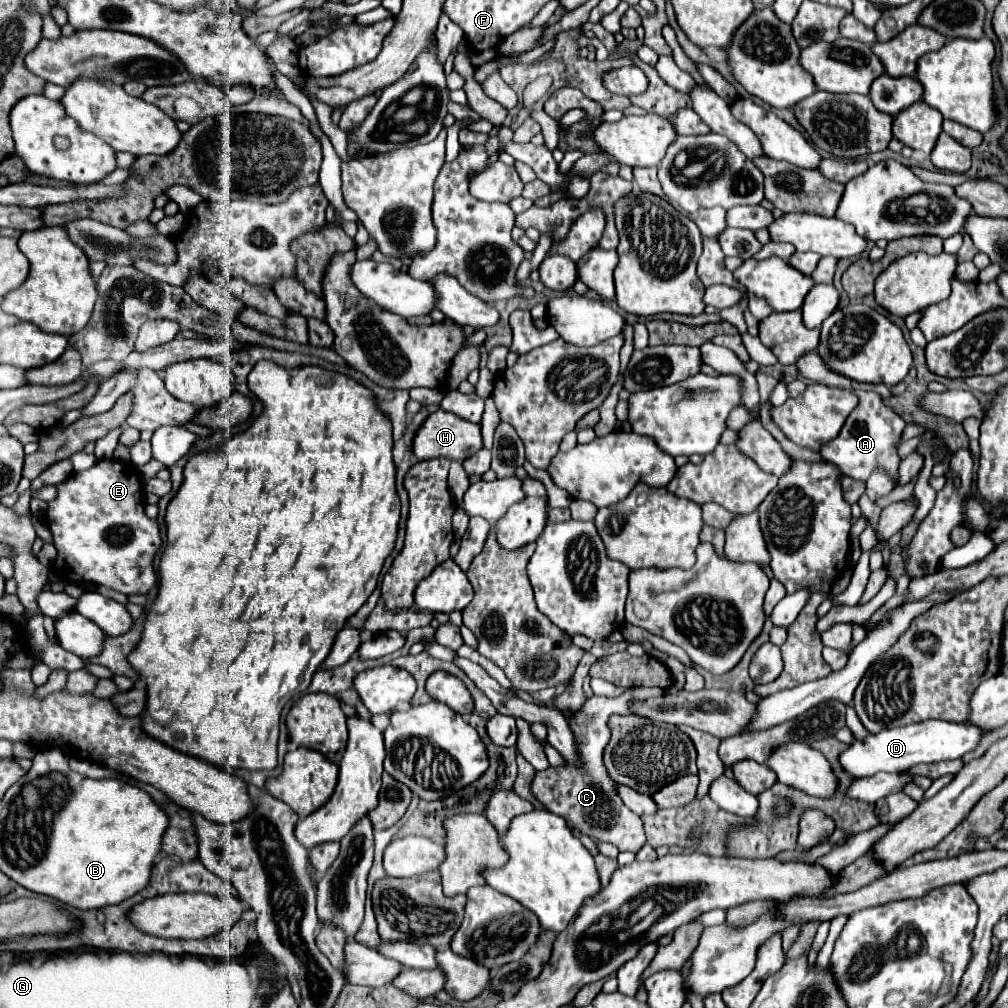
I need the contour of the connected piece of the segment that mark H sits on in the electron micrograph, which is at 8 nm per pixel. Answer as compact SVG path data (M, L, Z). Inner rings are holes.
M437 410L433 412L423 426L417 430L415 440L413 440L413 452L419 460L431 460L431 458L449 458L463 462L469 456L477 454L483 448L483 436L481 436L481 424L473 424L469 420L459 418L453 412Z

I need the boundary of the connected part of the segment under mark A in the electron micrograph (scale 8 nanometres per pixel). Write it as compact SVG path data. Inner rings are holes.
M857 392L857 396L861 398L861 406L853 410L845 426L841 428L839 436L833 438L829 446L823 446L819 454L823 456L823 460L835 464L841 470L841 474L853 480L865 482L873 470L881 468L887 472L887 476L897 486L899 484L899 464L901 464L899 444L901 444L901 436L905 430L905 420L893 410L889 410L889 406L885 406L877 394Z

